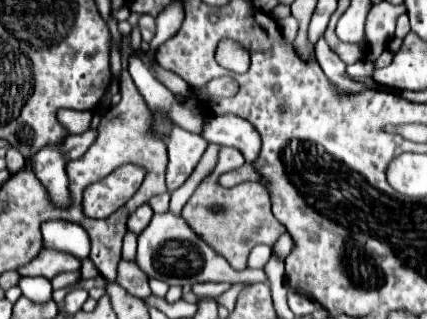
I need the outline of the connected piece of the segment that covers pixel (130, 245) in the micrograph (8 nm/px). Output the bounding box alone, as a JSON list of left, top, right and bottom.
[123,232,137,262]

